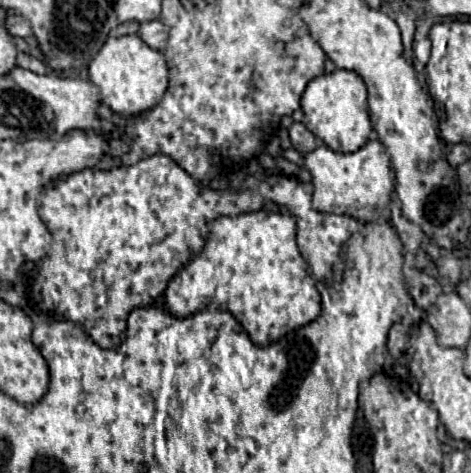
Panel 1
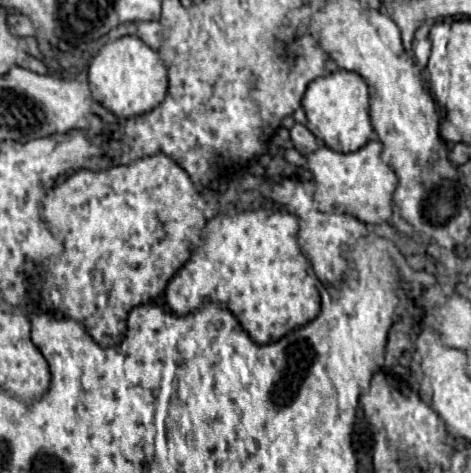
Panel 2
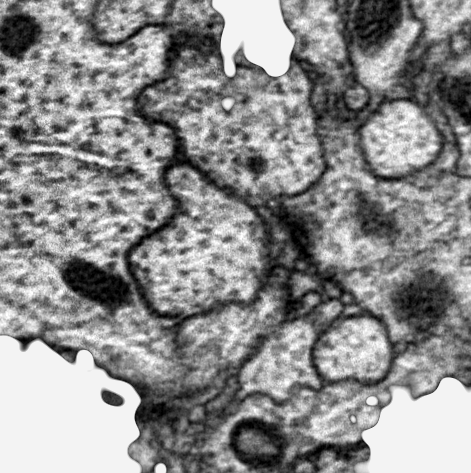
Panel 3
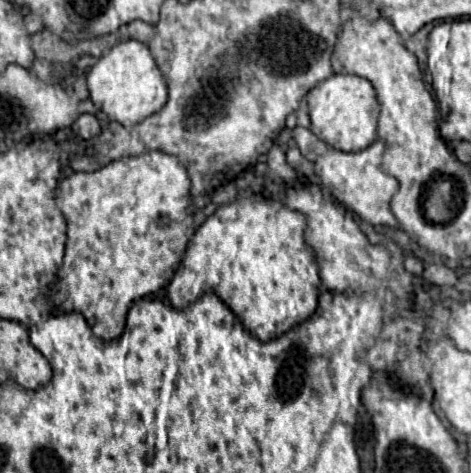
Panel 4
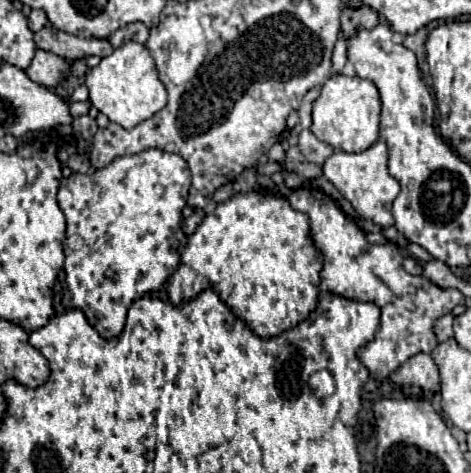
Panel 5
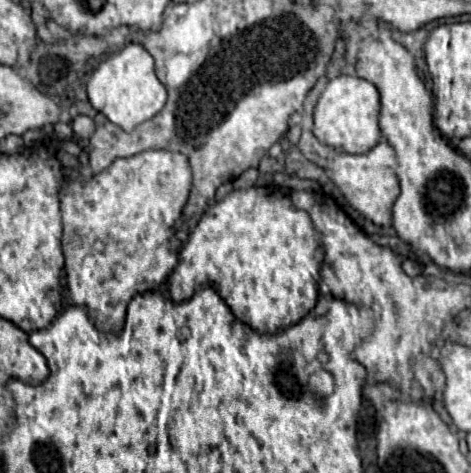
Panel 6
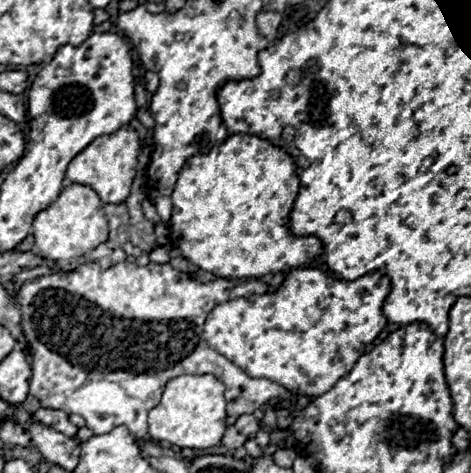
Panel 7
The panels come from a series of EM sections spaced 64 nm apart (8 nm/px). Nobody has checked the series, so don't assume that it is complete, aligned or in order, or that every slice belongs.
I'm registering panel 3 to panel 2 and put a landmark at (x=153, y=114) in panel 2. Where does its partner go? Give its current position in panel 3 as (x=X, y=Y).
(x=363, y=162)

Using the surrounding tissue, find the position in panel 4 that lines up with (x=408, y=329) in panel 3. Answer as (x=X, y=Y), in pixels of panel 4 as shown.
(x=316, y=58)

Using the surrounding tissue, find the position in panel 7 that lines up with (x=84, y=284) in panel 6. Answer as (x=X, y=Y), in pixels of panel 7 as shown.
(x=368, y=325)

